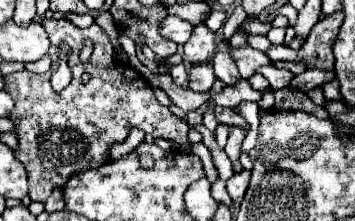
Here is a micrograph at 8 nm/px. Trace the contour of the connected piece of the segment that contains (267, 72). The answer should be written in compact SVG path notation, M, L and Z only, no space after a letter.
M262 66L258 69L258 74L262 74L264 78L268 78L270 86L274 90L280 90L280 88L288 88L290 82L292 82L292 72L288 70L278 70L274 66Z

